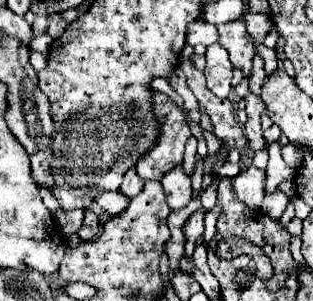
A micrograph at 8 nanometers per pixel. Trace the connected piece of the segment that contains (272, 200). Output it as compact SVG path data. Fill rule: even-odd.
M275 191L271 195L265 195L261 211L277 221L283 215L283 211L287 209L287 205L289 205L289 197L285 193L281 193L281 191Z

